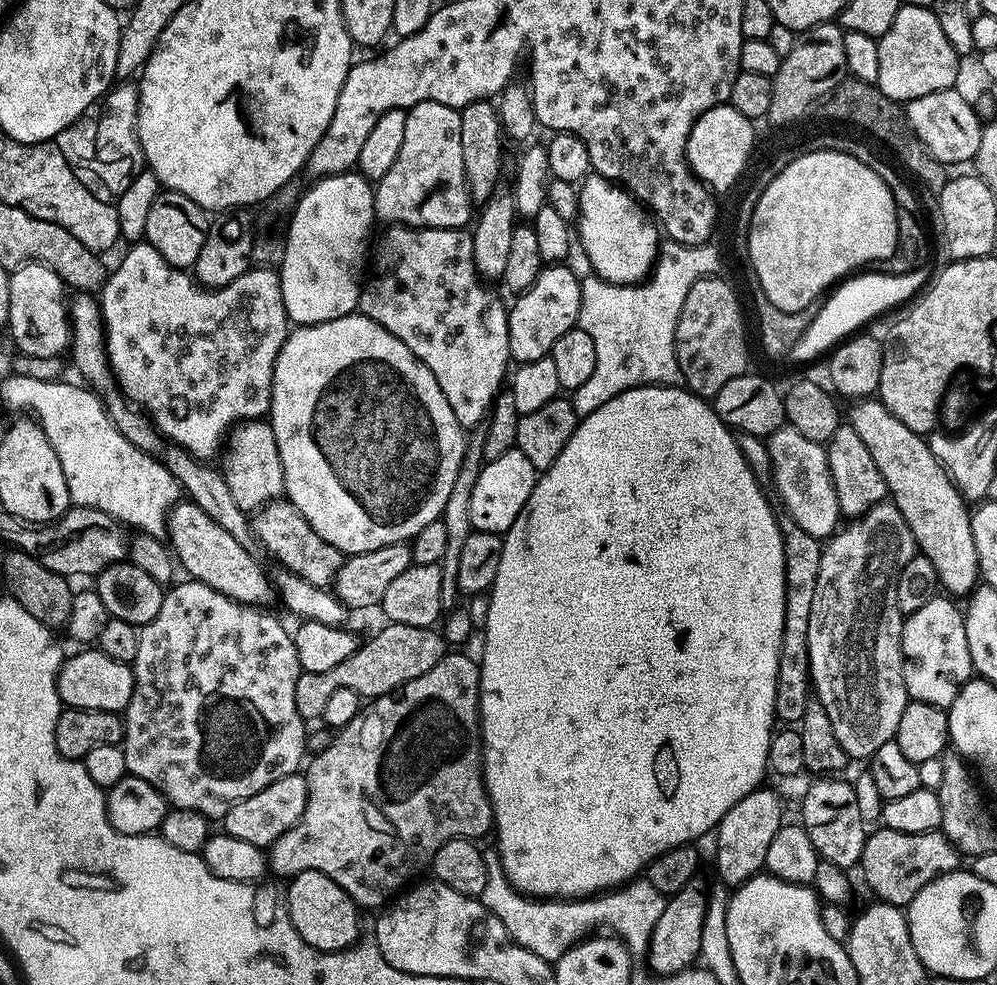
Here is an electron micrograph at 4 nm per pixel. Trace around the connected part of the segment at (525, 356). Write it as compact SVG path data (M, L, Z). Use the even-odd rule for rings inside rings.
M567 263L550 264L540 269L538 278L534 278L532 284L527 285L523 289L524 292L512 304L512 309L508 312L508 333L506 339L510 346L510 357L517 365L526 362L534 362L538 358L549 355L554 346L554 342L558 342L558 338L562 338L562 334L566 334L566 330L577 327L580 319L580 281L579 275L568 269Z

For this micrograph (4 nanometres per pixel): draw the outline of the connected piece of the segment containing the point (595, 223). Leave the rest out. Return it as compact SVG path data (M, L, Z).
M589 175L579 185L578 191L578 244L584 247L592 263L591 271L612 284L639 284L651 273L652 265L656 263L658 228L653 217L631 192L613 184L611 180L605 180L603 176Z

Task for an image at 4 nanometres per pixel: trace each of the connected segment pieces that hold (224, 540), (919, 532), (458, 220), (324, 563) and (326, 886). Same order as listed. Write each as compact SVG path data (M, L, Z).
M178 502L172 507L168 514L166 536L179 567L183 571L185 568L191 579L202 581L240 604L264 606L274 596L270 576L260 569L259 562L251 556L253 553L226 534L226 530L222 530L222 526L218 526L218 522L214 522L214 518L207 516L197 504Z
M879 398L858 400L849 408L852 409L849 412L847 409L847 423L858 430L858 438L866 442L866 450L870 450L870 458L874 458L874 466L878 466L886 482L891 503L895 504L902 518L906 518L906 526L910 526L914 534L919 555L934 562L934 570L938 570L940 586L945 593L956 598L967 597L980 580L969 501L964 499L931 452L929 441L894 418Z
M429 100L418 102L407 113L402 150L394 166L374 184L377 217L392 226L464 228L473 219L474 208L464 175L460 113Z
M277 498L268 501L254 516L254 531L257 541L280 563L287 571L298 574L304 580L309 580L314 586L328 588L343 566L345 553L339 552L333 544L326 542L314 526L310 526L307 516L287 498Z
M318 870L299 872L287 881L288 918L294 922L296 934L306 944L323 952L343 952L361 939L358 905L326 874Z

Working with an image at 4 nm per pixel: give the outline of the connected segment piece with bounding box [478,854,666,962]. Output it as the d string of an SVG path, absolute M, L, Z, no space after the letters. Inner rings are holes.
M499 855L487 857L488 877L486 890L478 897L494 915L505 924L515 944L533 951L540 958L555 962L566 954L568 948L593 935L597 930L607 930L623 940L629 952L647 953L648 943L654 930L654 922L662 918L666 897L647 878L636 878L619 890L609 890L587 898L533 898L519 892L509 882L508 875L500 867Z

